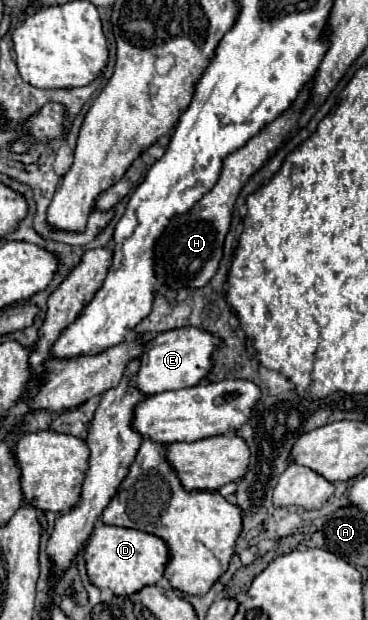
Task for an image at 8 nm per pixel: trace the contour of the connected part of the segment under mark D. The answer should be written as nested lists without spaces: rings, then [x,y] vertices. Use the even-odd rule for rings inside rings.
[[[107,524],[95,526],[95,530],[89,538],[89,544],[85,548],[87,574],[89,574],[91,582],[97,588],[113,590],[113,594],[117,594],[117,596],[135,594],[145,586],[157,584],[161,580],[169,560],[171,560],[169,546],[163,538],[141,532],[141,530],[107,526]]]

